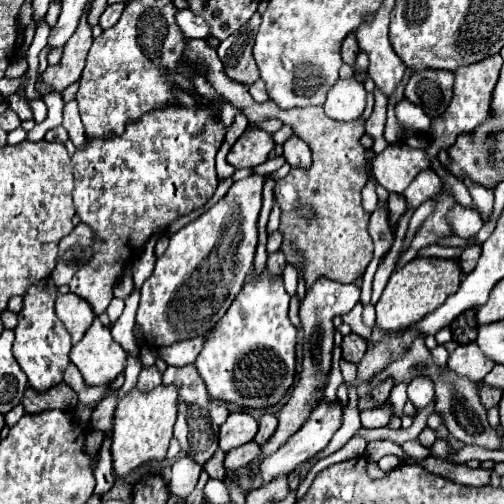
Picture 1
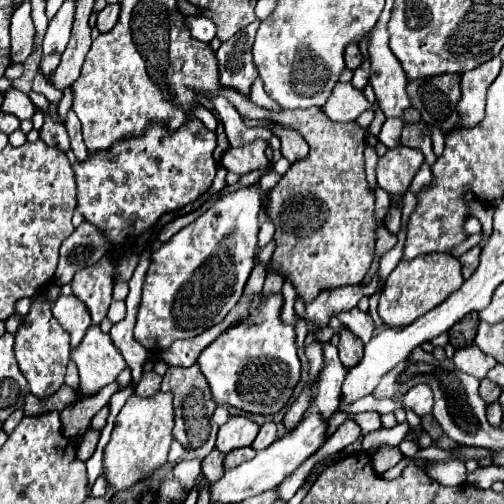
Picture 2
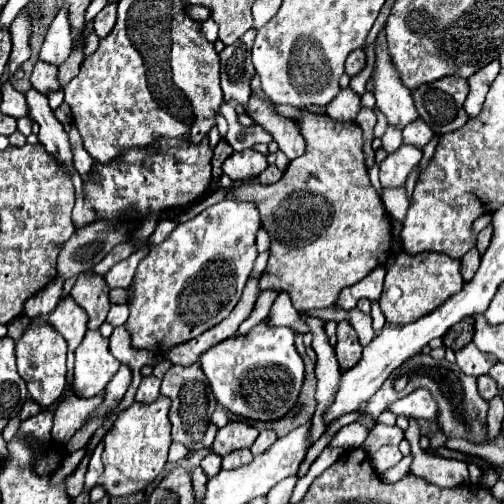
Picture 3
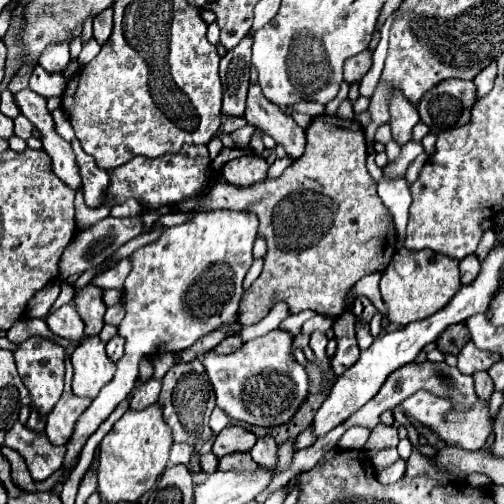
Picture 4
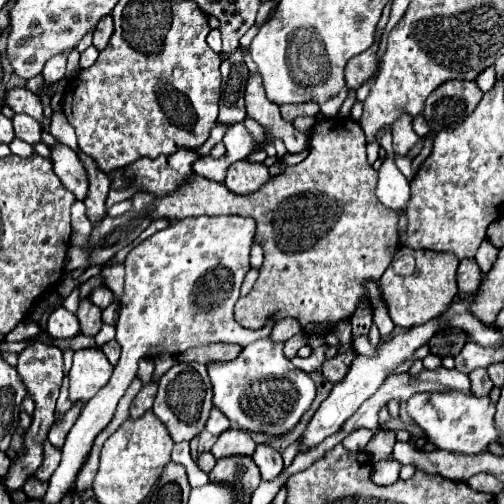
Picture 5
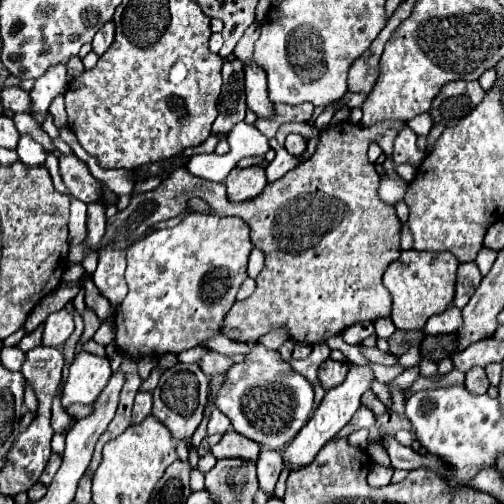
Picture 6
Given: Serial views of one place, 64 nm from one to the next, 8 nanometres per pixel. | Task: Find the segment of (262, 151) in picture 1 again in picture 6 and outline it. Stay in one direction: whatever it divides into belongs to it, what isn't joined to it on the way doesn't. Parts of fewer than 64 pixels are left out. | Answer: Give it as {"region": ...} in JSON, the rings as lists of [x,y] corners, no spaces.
{"region":[[[250,166],[250,168],[232,168],[232,172],[226,178],[228,198],[230,200],[250,200],[262,192],[266,186],[266,172],[262,166]]]}

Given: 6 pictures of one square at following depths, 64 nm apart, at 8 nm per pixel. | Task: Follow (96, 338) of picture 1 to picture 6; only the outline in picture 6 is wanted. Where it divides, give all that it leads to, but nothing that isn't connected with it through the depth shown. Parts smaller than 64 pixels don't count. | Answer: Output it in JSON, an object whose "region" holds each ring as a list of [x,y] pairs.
{"region":[[[90,352],[76,354],[70,366],[70,376],[62,396],[62,406],[70,406],[74,402],[92,404],[108,384],[110,374],[112,370],[108,358],[94,356]]]}

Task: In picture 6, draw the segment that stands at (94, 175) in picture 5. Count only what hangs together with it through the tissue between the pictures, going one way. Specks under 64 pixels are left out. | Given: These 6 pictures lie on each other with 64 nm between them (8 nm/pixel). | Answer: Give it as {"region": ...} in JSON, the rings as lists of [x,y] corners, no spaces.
{"region":[[[96,200],[96,202],[88,204],[86,224],[88,224],[86,244],[92,246],[94,250],[98,250],[98,242],[104,236],[104,226],[106,226],[106,206],[104,206],[102,200]]]}

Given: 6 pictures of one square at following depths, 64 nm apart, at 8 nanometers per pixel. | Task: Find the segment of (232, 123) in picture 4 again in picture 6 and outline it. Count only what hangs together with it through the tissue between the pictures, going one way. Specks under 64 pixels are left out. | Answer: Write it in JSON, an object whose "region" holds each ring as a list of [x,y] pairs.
{"region":[[[211,134],[208,139],[206,139],[202,144],[197,147],[187,148],[184,154],[180,154],[180,156],[194,156],[195,154],[204,154],[204,153],[212,153],[215,151],[215,148],[220,141],[220,136]]]}

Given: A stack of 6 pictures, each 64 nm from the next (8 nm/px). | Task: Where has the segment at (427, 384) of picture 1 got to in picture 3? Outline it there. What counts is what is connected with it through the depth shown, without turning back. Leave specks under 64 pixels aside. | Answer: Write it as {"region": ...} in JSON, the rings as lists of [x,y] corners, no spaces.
{"region":[[[418,388],[416,392],[392,403],[388,410],[397,416],[406,414],[406,416],[424,418],[424,420],[436,420],[436,416],[438,416],[438,406],[436,406],[432,394],[424,388]]]}

